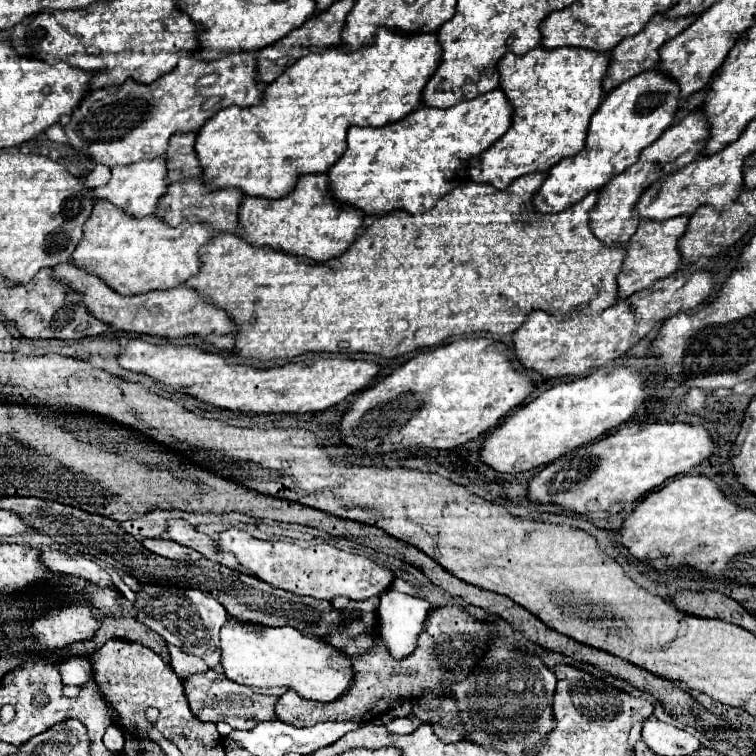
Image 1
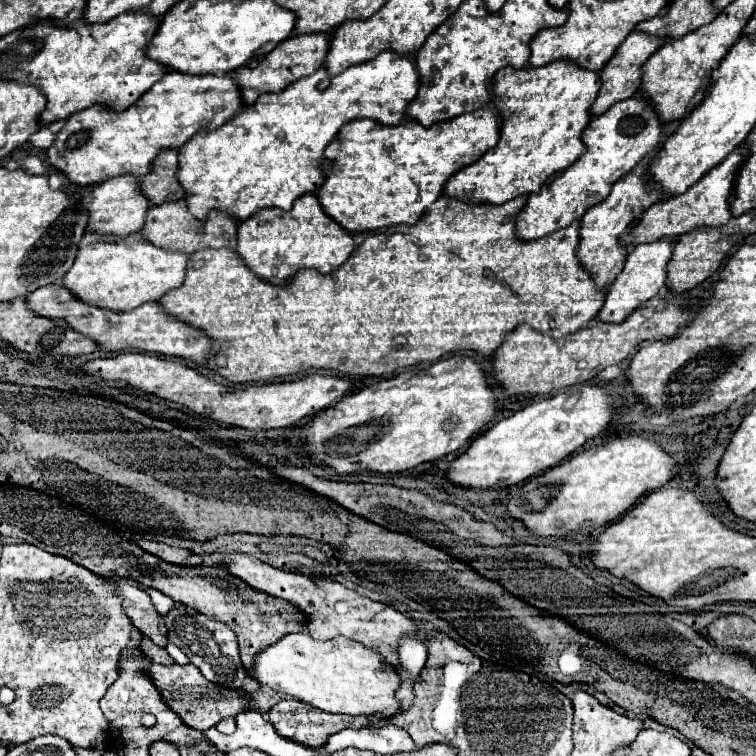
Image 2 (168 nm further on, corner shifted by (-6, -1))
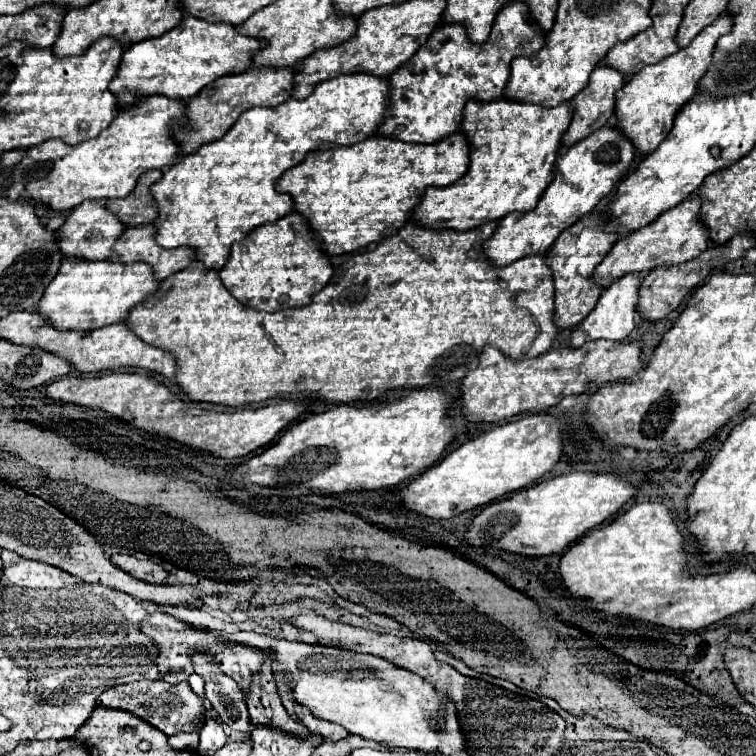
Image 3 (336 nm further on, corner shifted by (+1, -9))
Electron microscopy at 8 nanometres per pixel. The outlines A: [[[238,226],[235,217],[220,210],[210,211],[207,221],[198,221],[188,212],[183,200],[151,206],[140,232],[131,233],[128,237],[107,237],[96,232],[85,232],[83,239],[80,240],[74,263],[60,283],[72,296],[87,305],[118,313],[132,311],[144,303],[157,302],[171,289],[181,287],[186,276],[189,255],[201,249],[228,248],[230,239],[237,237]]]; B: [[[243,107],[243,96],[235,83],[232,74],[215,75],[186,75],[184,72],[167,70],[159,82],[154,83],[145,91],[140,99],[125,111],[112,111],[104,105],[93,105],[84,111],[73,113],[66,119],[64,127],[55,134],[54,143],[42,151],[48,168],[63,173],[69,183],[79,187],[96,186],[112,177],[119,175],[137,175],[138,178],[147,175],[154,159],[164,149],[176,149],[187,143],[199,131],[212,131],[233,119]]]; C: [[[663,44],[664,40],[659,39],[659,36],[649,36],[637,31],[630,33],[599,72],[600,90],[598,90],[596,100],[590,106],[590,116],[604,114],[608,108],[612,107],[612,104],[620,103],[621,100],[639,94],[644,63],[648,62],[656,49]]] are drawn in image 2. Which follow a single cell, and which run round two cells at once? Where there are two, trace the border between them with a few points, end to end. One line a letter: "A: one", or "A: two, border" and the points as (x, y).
A: two, border (139, 233), (157, 246), (182, 252), (188, 256)
B: one
C: one

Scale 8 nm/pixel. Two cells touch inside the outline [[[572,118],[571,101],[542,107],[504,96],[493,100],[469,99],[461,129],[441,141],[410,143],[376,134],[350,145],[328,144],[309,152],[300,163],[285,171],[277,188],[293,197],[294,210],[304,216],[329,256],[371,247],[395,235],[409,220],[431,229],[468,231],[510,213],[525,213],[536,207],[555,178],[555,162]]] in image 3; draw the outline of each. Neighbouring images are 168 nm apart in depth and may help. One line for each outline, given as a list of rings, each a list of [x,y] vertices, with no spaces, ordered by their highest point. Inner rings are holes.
[[[500,97],[493,100],[469,99],[463,111],[461,130],[471,146],[469,169],[456,183],[429,187],[413,211],[412,221],[431,229],[468,231],[488,221],[501,220],[513,212],[534,209],[547,186],[555,178],[555,162],[562,151],[563,136],[573,118],[571,101],[554,107],[542,107],[525,101]]]
[[[461,129],[441,139],[441,141],[436,141],[431,144],[410,143],[400,141],[400,139],[394,139],[393,137],[387,137],[386,135],[376,134],[358,143],[352,143],[350,145],[328,144],[316,151],[309,152],[300,163],[297,163],[297,165],[285,171],[285,174],[282,175],[281,179],[277,182],[277,188],[279,192],[287,193],[290,197],[293,197],[293,202],[295,202],[294,210],[304,216],[306,223],[313,228],[313,232],[318,235],[319,240],[321,240],[322,245],[324,245],[324,251],[326,251],[329,256],[338,256],[343,253],[357,252],[357,250],[362,248],[371,247],[376,244],[376,242],[386,239],[390,237],[390,235],[395,235],[402,227],[405,227],[409,220],[412,220],[413,211],[416,211],[417,204],[421,203],[424,191],[432,186],[446,187],[451,185],[451,183],[456,183],[458,179],[465,176],[467,169],[469,169],[470,152],[470,143],[465,132]]]

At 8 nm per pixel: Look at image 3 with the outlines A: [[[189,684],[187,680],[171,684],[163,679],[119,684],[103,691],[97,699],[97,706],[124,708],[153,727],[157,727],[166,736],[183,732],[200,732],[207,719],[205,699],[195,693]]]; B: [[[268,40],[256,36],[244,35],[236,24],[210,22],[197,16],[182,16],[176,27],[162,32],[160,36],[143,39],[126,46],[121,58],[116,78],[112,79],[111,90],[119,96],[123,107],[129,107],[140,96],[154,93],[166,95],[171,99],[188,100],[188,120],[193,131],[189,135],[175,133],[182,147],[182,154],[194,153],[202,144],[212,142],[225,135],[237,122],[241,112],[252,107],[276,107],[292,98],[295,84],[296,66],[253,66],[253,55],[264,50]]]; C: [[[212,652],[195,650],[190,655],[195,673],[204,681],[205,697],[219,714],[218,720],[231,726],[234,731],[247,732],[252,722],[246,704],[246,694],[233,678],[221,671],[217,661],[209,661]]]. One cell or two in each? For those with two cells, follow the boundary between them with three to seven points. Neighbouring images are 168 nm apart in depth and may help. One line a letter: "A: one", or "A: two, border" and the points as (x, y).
A: one
B: two, border (252, 66), (241, 72), (222, 74), (187, 99)
C: one

